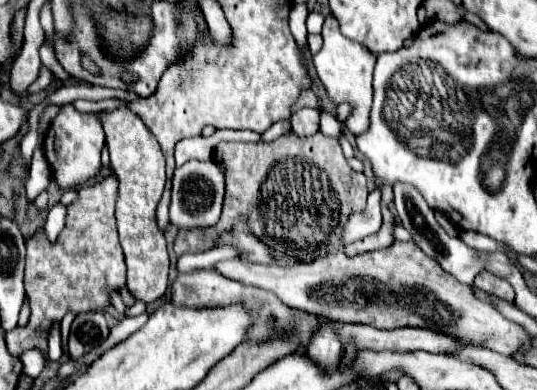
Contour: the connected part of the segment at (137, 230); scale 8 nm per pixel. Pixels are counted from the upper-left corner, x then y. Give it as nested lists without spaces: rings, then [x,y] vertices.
[[[130,109],[104,111],[100,115],[108,139],[110,165],[118,175],[118,183],[120,183],[116,219],[118,219],[120,245],[126,255],[128,291],[144,303],[154,303],[166,293],[168,267],[170,267],[166,239],[156,221],[156,207],[160,203],[164,181],[166,181],[164,155],[158,147],[158,141],[146,131],[144,123]]]

